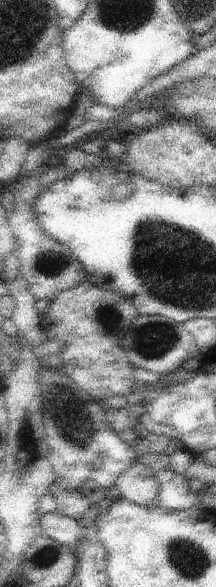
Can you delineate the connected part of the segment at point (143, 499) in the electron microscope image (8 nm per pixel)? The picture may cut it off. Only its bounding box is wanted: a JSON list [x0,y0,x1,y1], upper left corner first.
[113,464,159,508]

